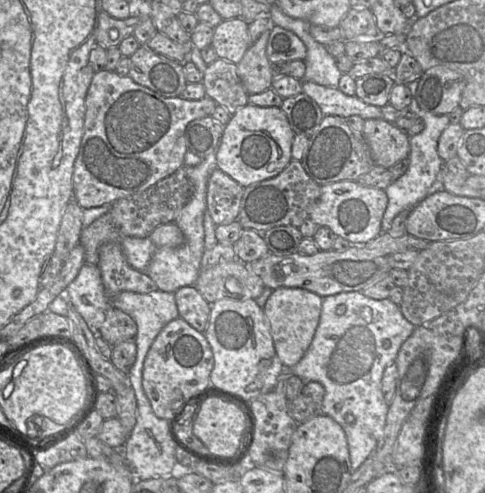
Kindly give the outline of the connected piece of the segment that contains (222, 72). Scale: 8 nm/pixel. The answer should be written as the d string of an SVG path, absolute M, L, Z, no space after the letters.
M217 58L207 66L201 82L206 96L227 109L231 115L248 104L249 94L238 76L236 64L230 61Z

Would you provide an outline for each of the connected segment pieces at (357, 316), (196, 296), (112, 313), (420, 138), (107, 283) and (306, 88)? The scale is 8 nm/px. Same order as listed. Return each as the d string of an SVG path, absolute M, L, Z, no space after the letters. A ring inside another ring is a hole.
M361 292L330 295L322 299L319 324L305 355L295 366L283 371L283 377L295 375L304 383L314 381L324 387L322 414L330 416L343 428L347 438L352 473L372 454L382 436L389 408L381 389L383 372L388 365L395 363L401 345L410 337L414 329L415 326L402 315L399 305L390 299L375 300ZM364 306L372 311L370 322L366 322L361 317L360 311Z
M195 285L179 288L174 296L179 317L204 333L211 313L211 304L203 298Z
M110 304L97 335L100 335L106 342L114 346L125 340L135 339L136 334L137 324L134 319Z
M414 80L407 84L413 97L412 102L408 106L408 110L415 113L423 120L424 129L420 133L409 137L410 153L408 156L409 166L407 171L384 190L388 197L388 205L382 218L382 233L387 233L389 231L392 221L401 211L411 210L439 185L440 172L444 166L444 161L438 155L437 146L441 133L450 124L449 117L445 114L431 114L421 109L415 101L417 85L418 80Z
M106 242L100 247L97 265L109 299L123 291L150 293L158 290L148 275L128 264L118 242Z
M305 81L302 82L302 92L318 104L324 116L340 116L346 119L358 115L364 120L382 118L380 107L367 104L356 95L346 95L338 88Z

